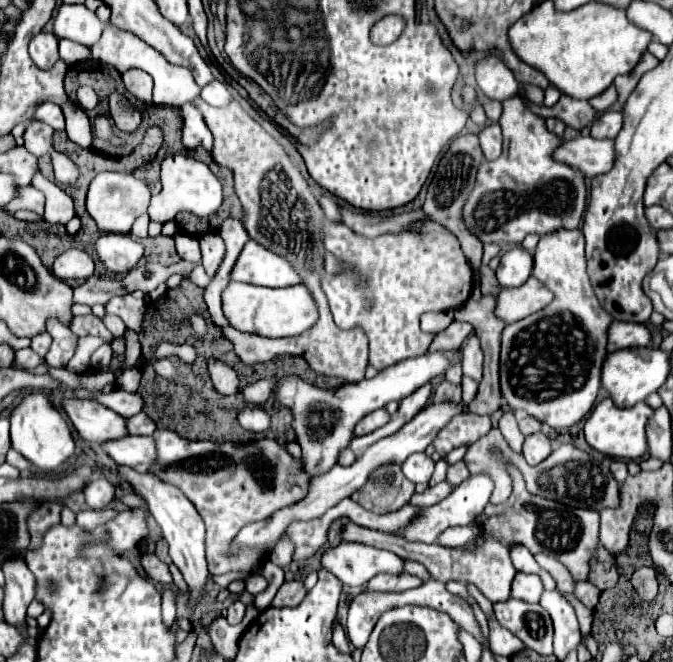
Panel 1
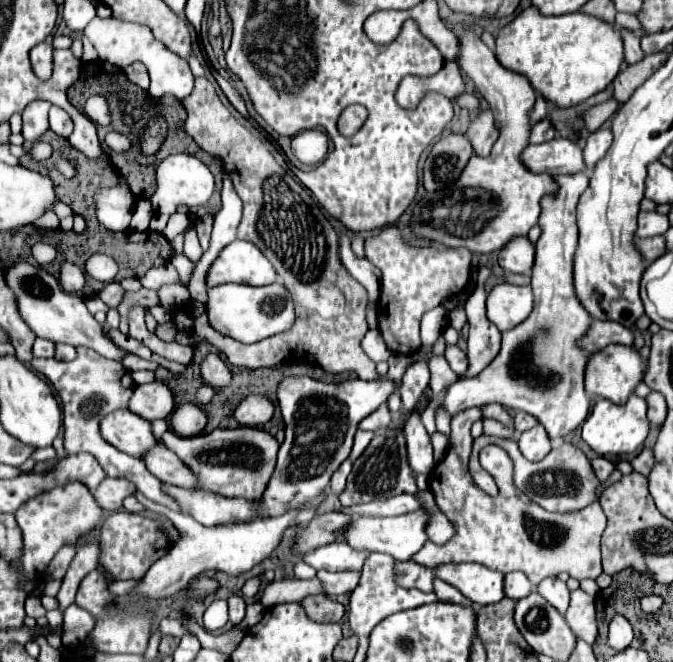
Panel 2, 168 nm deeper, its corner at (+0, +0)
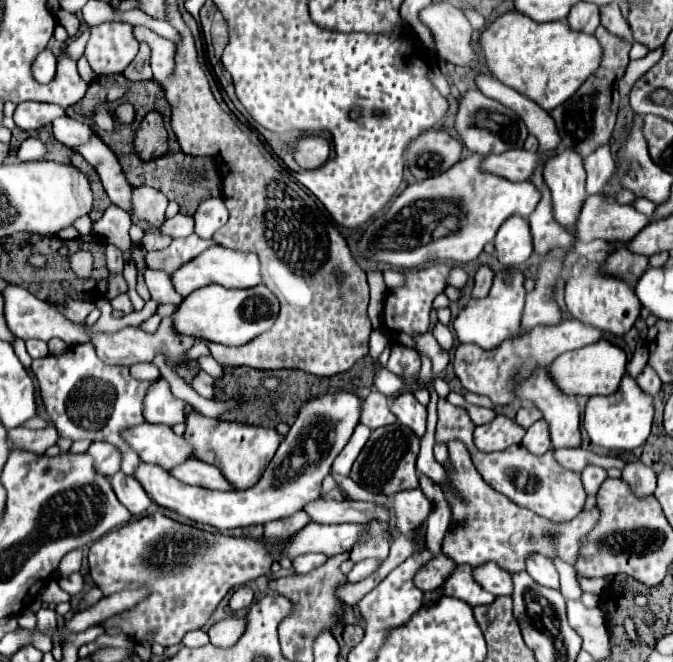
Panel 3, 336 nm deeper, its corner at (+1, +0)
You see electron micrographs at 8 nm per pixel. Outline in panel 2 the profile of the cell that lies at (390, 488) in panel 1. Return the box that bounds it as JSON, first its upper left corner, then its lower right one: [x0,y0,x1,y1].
[339,426,417,506]

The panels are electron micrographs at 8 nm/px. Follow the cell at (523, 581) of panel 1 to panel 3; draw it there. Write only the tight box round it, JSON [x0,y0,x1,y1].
[474,564,512,596]

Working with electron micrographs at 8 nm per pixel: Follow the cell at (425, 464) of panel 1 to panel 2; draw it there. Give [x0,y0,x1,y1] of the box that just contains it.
[405,410,433,474]

